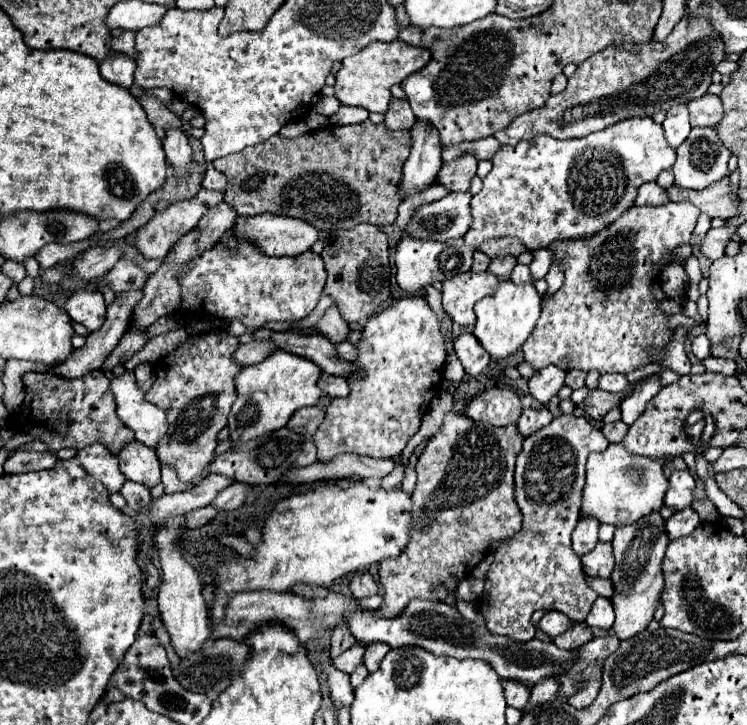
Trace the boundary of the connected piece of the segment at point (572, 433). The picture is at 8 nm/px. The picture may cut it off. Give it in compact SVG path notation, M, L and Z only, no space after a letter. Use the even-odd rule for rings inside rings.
M560 414L548 426L540 428L524 440L524 448L516 460L516 476L514 476L514 496L516 504L522 512L522 530L506 544L502 544L494 552L494 562L488 570L490 588L484 590L482 598L478 598L478 610L482 612L486 626L492 634L508 636L514 642L532 640L530 618L536 610L560 610L572 616L578 622L584 622L598 594L588 586L586 574L580 564L580 556L570 546L570 534L580 518L580 496L584 490L584 466L586 458L592 452L604 452L608 448L606 436L588 424L586 418L574 414Z

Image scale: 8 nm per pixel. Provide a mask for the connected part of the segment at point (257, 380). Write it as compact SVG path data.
M284 350L272 352L260 364L244 366L242 372L234 378L238 398L228 416L232 440L246 442L262 434L274 432L286 426L286 422L298 408L314 406L322 396L322 390L318 388L320 376L322 376L322 370L316 364L304 360L302 356L292 356L290 352L284 352Z

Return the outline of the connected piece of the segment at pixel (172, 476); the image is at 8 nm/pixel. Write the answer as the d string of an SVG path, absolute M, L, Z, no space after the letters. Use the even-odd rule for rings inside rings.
M168 465L163 466L161 469L161 481L164 485L165 494L189 490L194 486L193 484L181 484L175 470Z

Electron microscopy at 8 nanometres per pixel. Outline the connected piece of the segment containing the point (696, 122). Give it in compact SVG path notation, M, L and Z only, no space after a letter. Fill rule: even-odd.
M706 94L704 98L688 104L692 126L716 126L722 120L722 102L718 96Z

